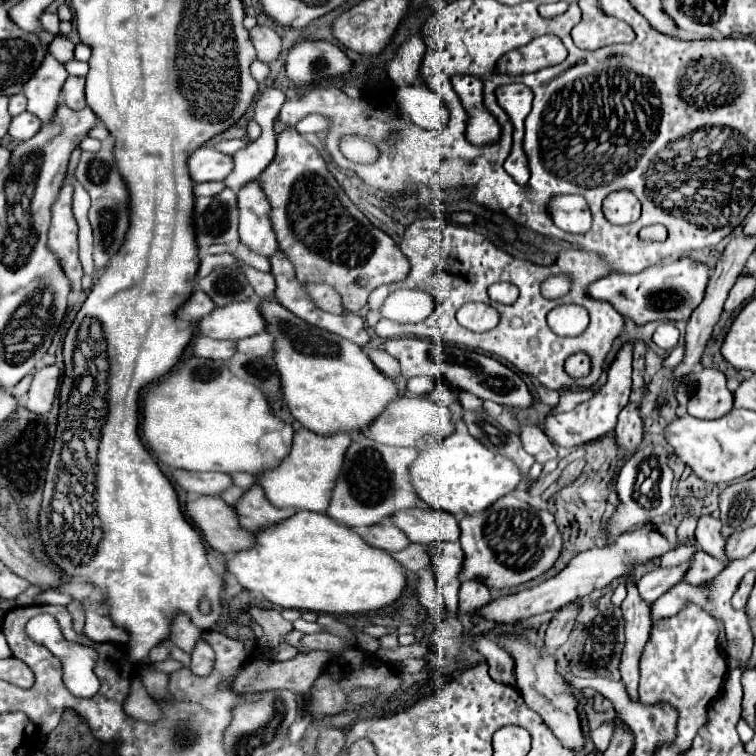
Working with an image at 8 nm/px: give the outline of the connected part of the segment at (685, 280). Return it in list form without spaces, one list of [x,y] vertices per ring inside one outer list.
[[[681,257],[653,265],[637,275],[611,275],[591,285],[589,293],[595,299],[609,301],[617,313],[633,319],[637,325],[652,321],[689,321],[691,313],[703,301],[705,287],[713,267],[697,263],[691,257]]]

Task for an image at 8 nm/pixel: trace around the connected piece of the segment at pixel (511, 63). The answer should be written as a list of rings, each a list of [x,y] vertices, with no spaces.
[[[545,35],[545,37],[533,39],[531,45],[525,45],[521,49],[507,53],[505,57],[501,57],[497,67],[501,69],[501,73],[509,73],[509,75],[535,73],[539,69],[565,61],[565,57],[567,57],[565,53],[567,53],[567,49],[557,37]]]

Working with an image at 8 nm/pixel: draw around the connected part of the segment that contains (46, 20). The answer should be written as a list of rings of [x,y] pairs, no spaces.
[[[43,13],[41,15],[41,25],[43,25],[45,31],[57,35],[59,33],[59,17],[57,17],[57,13]]]

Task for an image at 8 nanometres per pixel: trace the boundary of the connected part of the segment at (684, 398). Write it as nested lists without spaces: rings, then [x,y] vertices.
[[[709,367],[681,379],[675,397],[697,419],[719,419],[733,407],[733,395],[725,385],[725,375]]]

